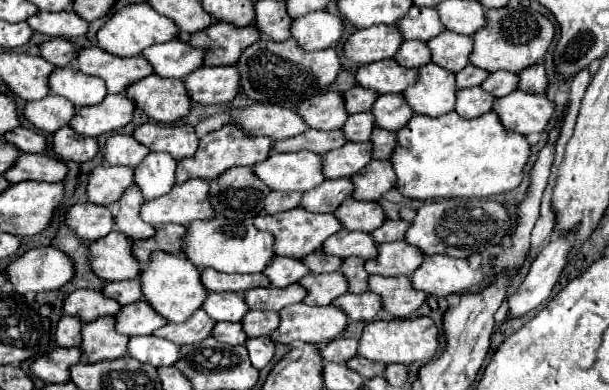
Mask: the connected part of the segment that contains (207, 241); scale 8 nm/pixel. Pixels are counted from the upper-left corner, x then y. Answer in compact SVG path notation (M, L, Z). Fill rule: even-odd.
M217 218L211 222L193 222L187 228L187 236L183 238L185 256L195 262L199 270L215 268L219 272L243 272L255 274L263 272L267 264L275 258L273 236L269 232L261 232L253 226L251 220L233 220L233 218Z

